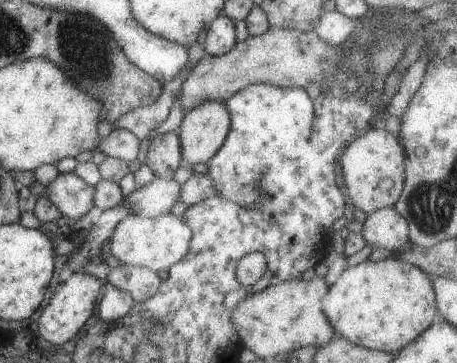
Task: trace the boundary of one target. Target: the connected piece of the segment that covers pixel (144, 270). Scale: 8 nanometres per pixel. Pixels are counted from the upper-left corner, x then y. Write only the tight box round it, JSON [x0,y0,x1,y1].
[105,263,162,303]

